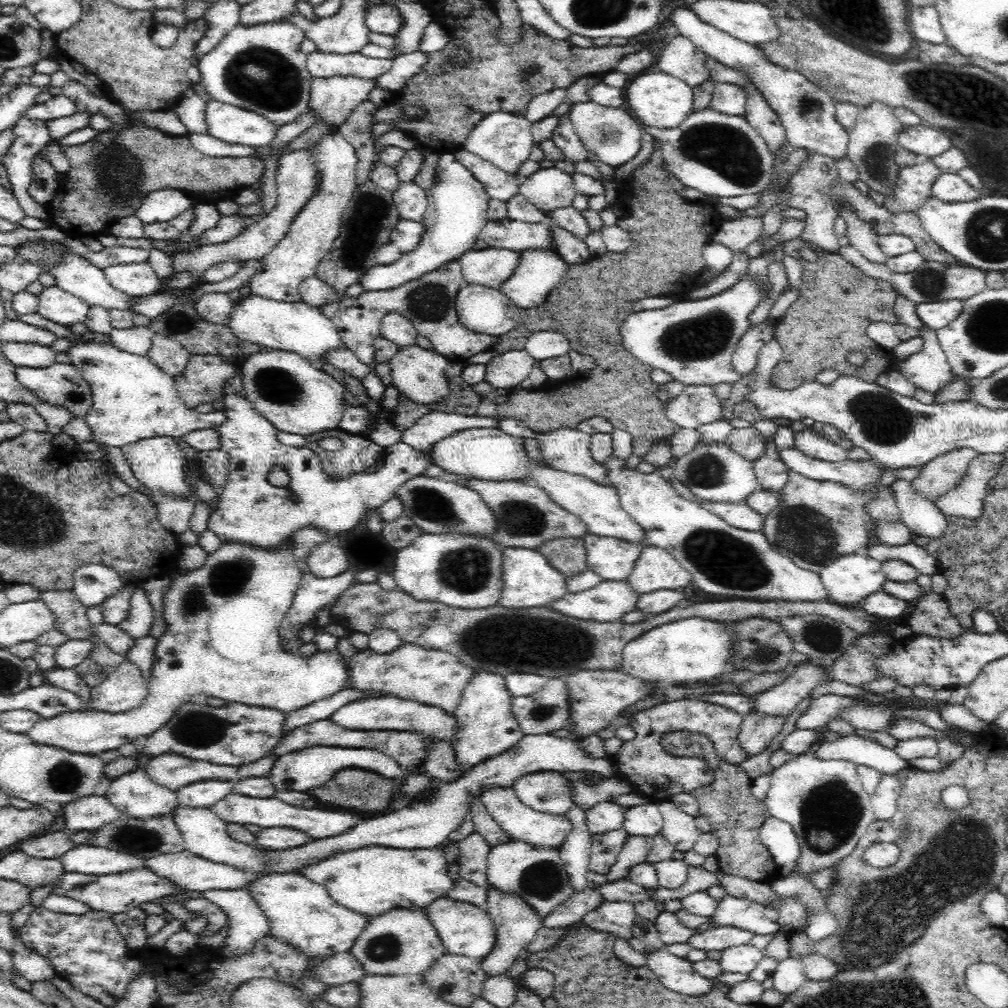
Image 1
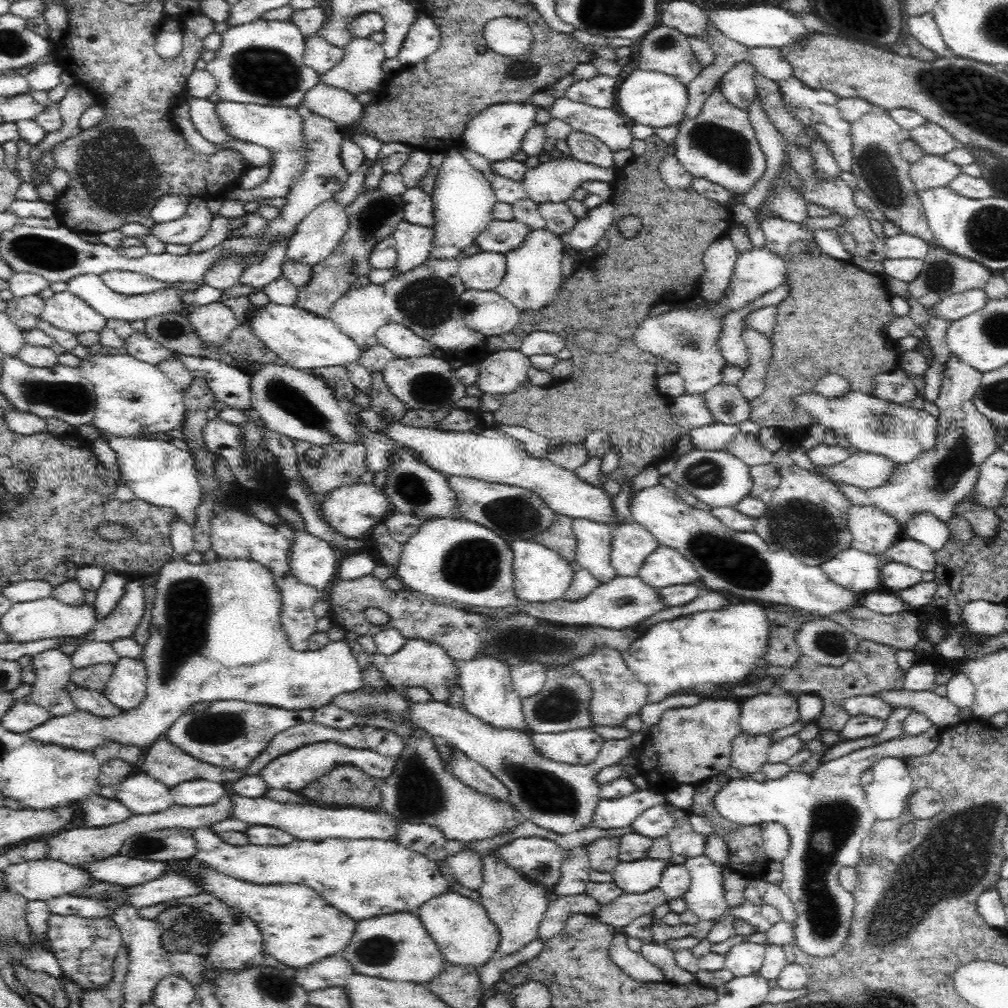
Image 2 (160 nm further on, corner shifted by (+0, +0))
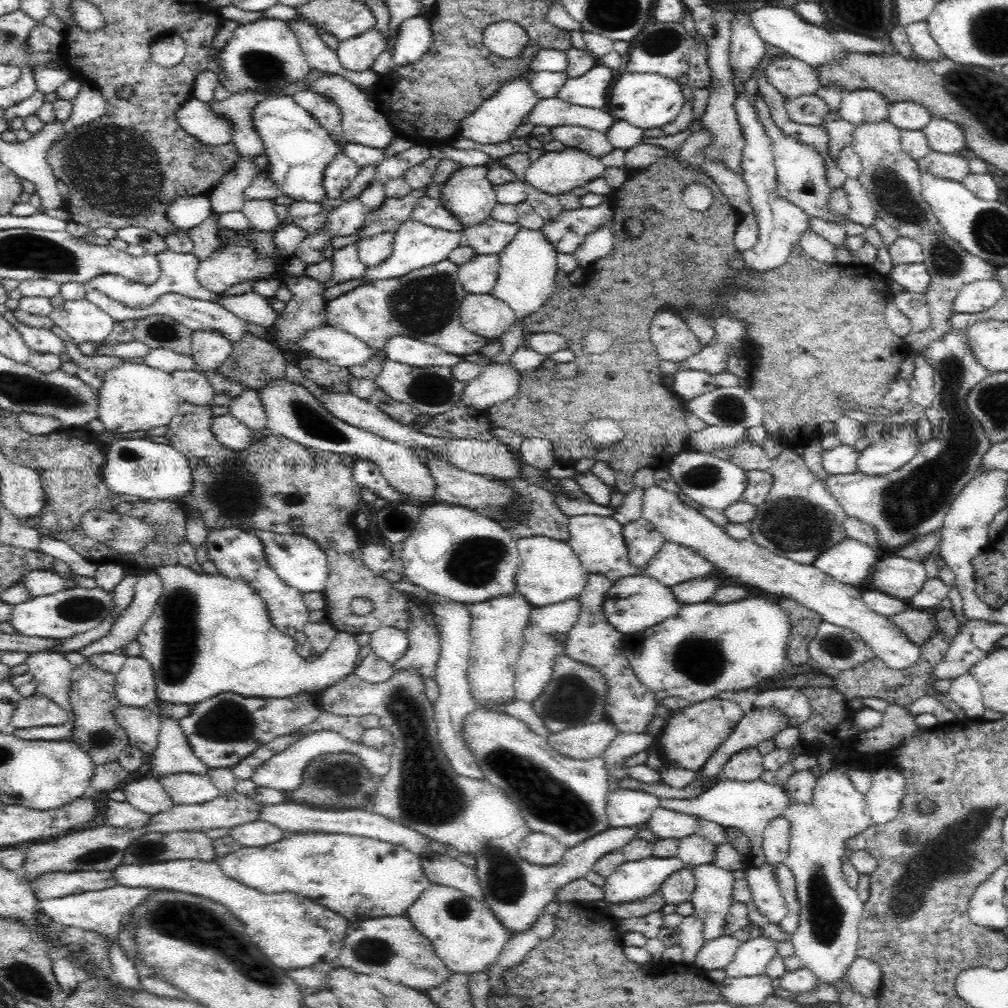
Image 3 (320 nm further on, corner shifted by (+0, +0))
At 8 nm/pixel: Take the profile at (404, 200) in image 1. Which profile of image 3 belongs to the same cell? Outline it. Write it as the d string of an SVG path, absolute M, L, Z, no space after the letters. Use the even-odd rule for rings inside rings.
M423 196L418 206L412 211L412 219L434 228L448 232L462 232L465 226L454 216L440 200Z

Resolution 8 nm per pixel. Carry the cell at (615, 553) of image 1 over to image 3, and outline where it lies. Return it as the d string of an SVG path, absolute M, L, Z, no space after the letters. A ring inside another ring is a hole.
M644 518L624 525L623 536L630 555L630 564L642 571L666 542L666 538L660 535L656 526Z

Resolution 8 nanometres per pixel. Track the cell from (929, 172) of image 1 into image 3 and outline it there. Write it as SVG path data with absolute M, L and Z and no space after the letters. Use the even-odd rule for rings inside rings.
M931 151L927 156L917 162L919 170L924 172L927 170L940 178L948 180L963 181L970 172L970 164L968 159L959 154Z

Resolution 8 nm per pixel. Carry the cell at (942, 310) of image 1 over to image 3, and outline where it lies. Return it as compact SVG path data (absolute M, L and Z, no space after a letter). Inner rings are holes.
M996 278L975 280L961 288L953 301L952 312L982 312L996 306L1006 296L1006 288Z

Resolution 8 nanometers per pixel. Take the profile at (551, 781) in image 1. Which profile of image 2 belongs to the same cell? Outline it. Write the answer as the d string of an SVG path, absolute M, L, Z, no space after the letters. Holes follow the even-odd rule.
M428 701L425 703L414 703L405 714L405 720L411 726L423 728L432 736L442 736L446 738L449 745L455 746L464 752L471 761L476 761L486 768L497 780L500 780L508 789L508 801L514 806L521 820L531 820L536 826L550 830L556 834L570 834L578 832L584 828L593 826L595 810L600 800L601 786L595 777L606 766L618 764L624 756L631 752L631 739L607 740L601 746L599 753L592 762L588 764L570 764L558 760L544 758L543 754L537 751L533 745L531 735L526 730L518 728L494 728L491 724L486 724L480 718L472 716L467 710L452 708L446 703L438 701Z

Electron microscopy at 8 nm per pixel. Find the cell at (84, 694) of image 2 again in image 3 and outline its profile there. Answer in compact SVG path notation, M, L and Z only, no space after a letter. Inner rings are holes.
M152 707L115 708L116 722L127 732L129 744L139 748L144 754L152 754L157 747L157 738L161 728L160 715Z

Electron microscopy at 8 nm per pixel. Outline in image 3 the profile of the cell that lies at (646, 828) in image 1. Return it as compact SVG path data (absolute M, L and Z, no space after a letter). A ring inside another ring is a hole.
M658 807L652 813L647 826L659 839L681 841L691 832L697 834L697 828L699 827L697 820L698 817L692 818L691 815Z

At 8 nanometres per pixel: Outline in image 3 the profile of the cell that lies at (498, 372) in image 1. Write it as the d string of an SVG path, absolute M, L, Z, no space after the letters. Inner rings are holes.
M510 362L485 365L474 380L465 383L458 405L486 412L491 406L512 398L519 391L519 381Z

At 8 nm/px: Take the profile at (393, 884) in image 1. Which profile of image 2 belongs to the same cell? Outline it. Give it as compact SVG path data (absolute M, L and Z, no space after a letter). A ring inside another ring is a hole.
M210 827L197 828L194 830L194 834L197 844L194 857L210 868L257 885L296 884L312 888L328 905L341 910L355 921L397 912L414 912L416 908L428 902L432 897L450 890L448 881L440 875L437 863L418 852L408 850L396 841L332 838L332 840L312 842L312 840L294 839L292 844L257 847L250 843L244 846L226 844L212 832Z

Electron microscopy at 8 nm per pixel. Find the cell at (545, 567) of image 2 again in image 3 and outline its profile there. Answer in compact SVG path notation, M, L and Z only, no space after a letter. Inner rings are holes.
M546 536L517 538L520 564L515 576L518 592L530 601L533 607L578 599L587 584L588 573L567 541Z

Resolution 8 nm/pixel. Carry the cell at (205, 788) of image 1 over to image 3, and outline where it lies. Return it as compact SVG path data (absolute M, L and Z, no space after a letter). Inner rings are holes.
M170 774L157 778L176 805L199 805L222 794L207 775Z

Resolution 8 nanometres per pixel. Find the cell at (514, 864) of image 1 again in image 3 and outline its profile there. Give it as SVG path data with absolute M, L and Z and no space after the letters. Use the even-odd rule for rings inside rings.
M543 832L527 834L519 844L524 860L543 867L557 865L568 850L561 842Z

